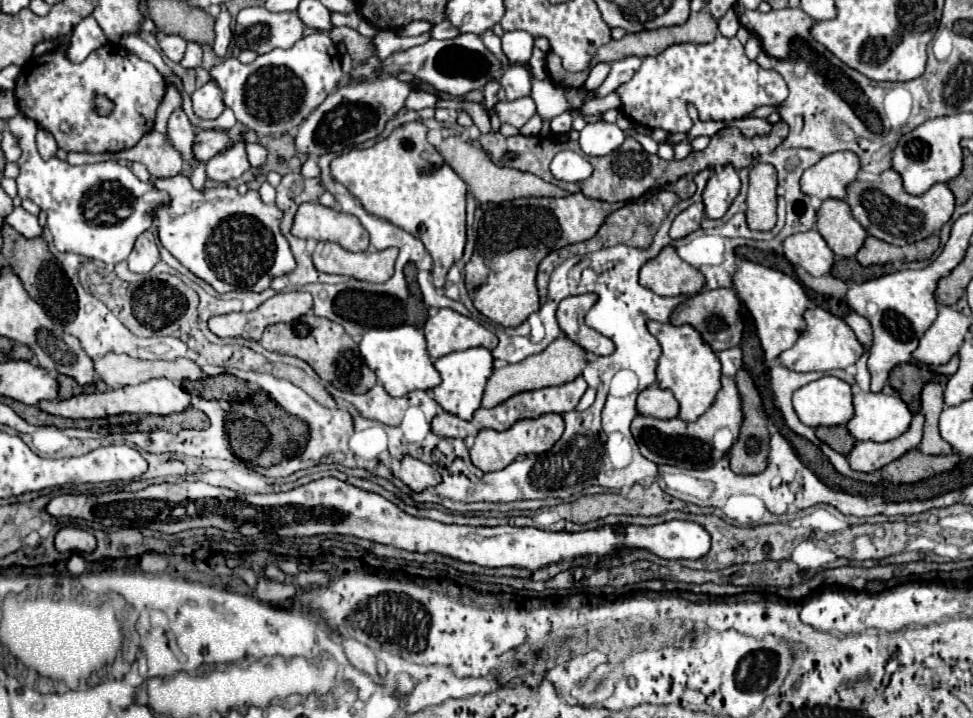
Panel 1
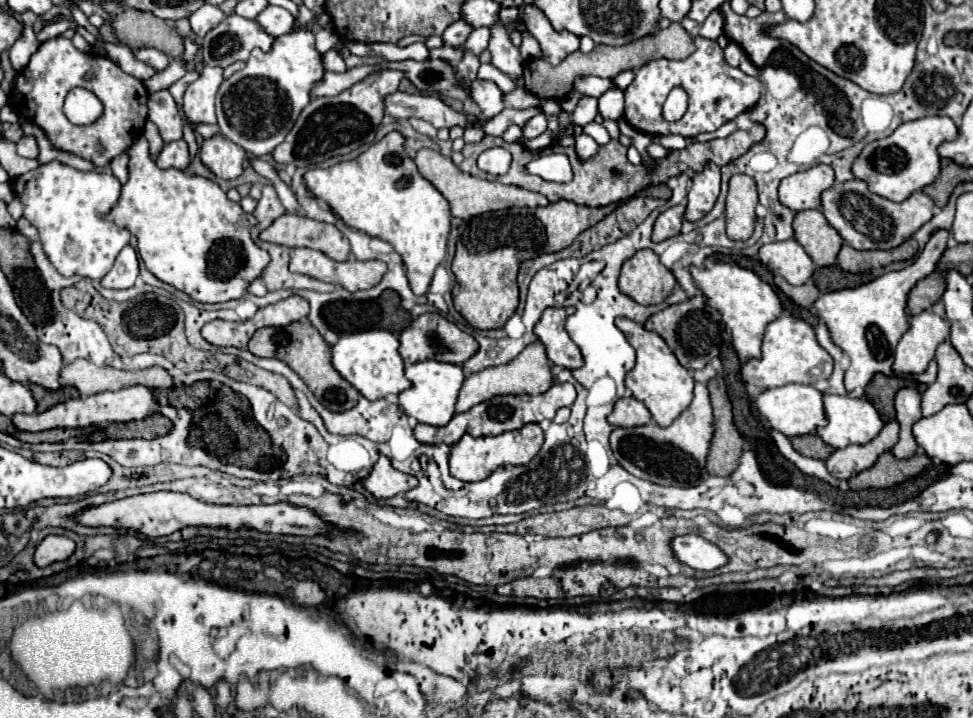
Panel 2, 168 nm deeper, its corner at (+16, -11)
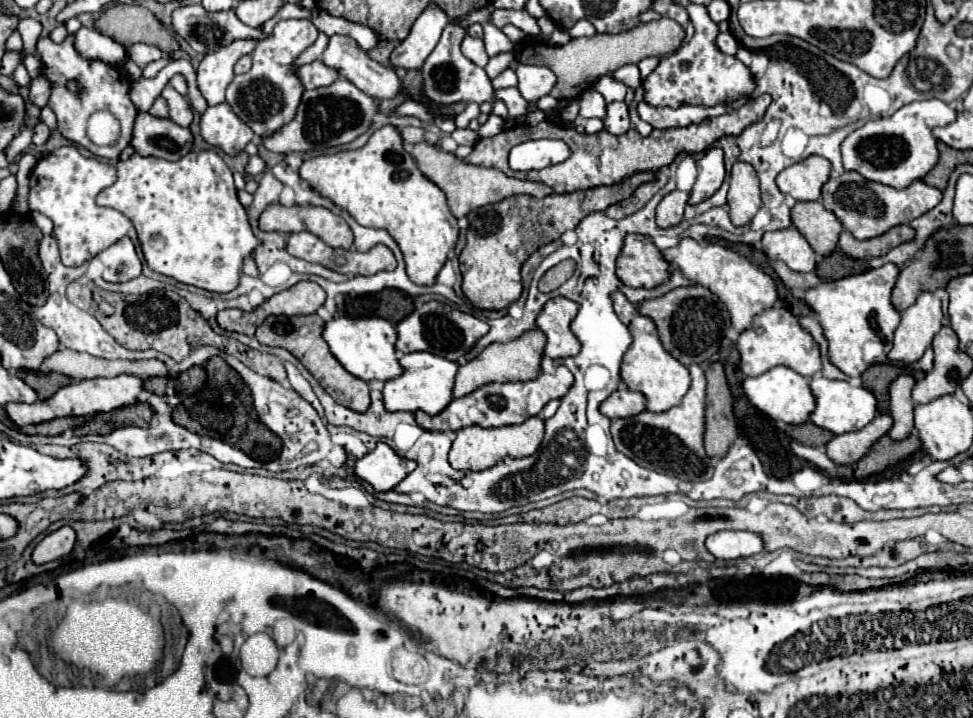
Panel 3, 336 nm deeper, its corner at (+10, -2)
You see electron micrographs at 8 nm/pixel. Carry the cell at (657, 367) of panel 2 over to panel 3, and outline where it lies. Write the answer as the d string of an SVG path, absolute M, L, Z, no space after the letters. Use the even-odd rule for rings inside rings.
M612 293L610 295L612 305L616 315L622 319L622 323L628 327L630 335L632 335L632 345L628 347L628 351L622 357L622 365L620 365L620 377L622 381L628 385L630 391L640 391L646 397L646 409L652 413L662 413L668 411L670 407L674 407L674 403L678 403L678 399L682 399L682 395L686 395L688 387L690 387L690 375L688 369L678 363L660 343L656 327L652 323L650 317L638 315L638 307L632 305L622 293Z

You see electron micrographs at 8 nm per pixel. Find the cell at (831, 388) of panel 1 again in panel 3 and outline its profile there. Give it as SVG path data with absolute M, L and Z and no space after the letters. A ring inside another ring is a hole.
M772 367L770 371L758 375L758 377L748 377L742 381L742 389L748 397L748 401L762 413L766 413L774 421L784 421L790 425L802 425L808 421L810 411L814 411L814 395L808 385L808 377L798 375L790 367Z

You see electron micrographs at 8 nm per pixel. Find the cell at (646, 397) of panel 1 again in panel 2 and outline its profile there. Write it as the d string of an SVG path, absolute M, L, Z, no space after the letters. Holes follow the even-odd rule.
M620 398L614 406L614 412L608 416L608 422L612 426L622 426L622 428L644 426L650 420L652 420L650 410L644 406L644 402L636 398Z

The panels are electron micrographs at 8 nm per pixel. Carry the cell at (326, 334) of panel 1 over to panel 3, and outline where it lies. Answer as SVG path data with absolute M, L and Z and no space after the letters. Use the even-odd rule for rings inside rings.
M312 313L312 315L296 315L296 317L268 317L258 329L256 339L262 345L272 347L284 347L288 349L312 375L314 379L328 391L328 395L338 403L344 405L356 413L364 413L370 407L370 389L368 383L350 375L330 353L328 343L322 339L322 327L324 321Z

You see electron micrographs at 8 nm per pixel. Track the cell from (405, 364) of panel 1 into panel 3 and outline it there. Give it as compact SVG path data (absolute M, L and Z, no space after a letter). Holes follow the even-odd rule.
M336 317L326 321L324 341L330 347L330 353L340 361L340 365L358 379L394 379L402 373L402 367L396 357L396 329L390 321L382 317L364 317L364 319L350 319L350 317Z

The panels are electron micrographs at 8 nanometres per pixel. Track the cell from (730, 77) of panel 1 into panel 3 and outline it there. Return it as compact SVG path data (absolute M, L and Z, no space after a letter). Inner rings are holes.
M688 3L686 5L688 17L694 25L694 37L690 39L688 45L680 47L674 55L670 57L662 57L660 65L656 67L656 71L652 71L646 79L644 79L644 87L646 87L646 103L654 105L654 107L680 107L680 105L724 105L728 99L740 99L744 95L750 95L754 91L754 79L748 71L748 67L744 63L740 63L736 57L722 53L716 45L714 39L718 35L718 25L710 19L708 11L704 5L696 5L696 3Z

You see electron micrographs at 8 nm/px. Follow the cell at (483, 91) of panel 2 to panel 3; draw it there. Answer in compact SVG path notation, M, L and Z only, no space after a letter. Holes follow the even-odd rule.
M452 19L438 45L434 47L434 51L428 55L428 59L424 61L422 65L422 97L426 97L430 103L436 103L436 105L452 105L452 103L484 103L484 101L490 101L492 95L494 95L494 87L492 87L492 81L488 79L486 71L478 65L474 65L468 57L464 57L464 53L460 51L460 43L462 39L466 37L468 29L466 27L460 27L458 25L460 19Z

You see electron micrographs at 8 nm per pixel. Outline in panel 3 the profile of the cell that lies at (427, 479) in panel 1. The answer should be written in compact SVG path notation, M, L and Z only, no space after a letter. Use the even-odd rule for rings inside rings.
M376 443L372 451L356 459L354 463L354 473L366 483L370 483L374 491L394 489L414 469L414 461L396 455L386 443Z

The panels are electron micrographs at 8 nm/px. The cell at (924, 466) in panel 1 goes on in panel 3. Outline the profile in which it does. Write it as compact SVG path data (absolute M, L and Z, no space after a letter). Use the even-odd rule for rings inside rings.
M910 433L906 439L902 441L892 441L888 435L880 437L868 451L868 459L866 455L856 463L852 477L854 479L864 479L866 475L876 475L882 473L886 467L898 463L900 459L916 453L920 449L920 439L918 433Z

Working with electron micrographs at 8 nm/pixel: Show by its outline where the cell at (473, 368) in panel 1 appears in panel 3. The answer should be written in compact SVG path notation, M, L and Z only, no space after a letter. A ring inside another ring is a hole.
M418 351L418 353L404 353L400 357L400 365L402 365L402 375L388 379L382 389L386 411L414 413L422 409L428 415L438 415L442 409L448 407L448 403L452 401L454 375L458 371L458 365L454 361L442 359L438 355L430 355L426 351Z

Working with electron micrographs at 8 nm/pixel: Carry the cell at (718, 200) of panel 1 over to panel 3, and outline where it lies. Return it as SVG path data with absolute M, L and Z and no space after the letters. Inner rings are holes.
M710 147L698 161L698 179L690 191L690 205L712 197L724 181L724 153L720 147Z

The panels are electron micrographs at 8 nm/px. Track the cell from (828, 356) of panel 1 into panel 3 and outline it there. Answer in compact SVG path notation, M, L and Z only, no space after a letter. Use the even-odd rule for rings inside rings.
M770 307L766 311L762 311L760 315L754 317L752 327L742 331L736 347L740 351L740 371L746 377L756 377L766 373L768 369L776 367L776 365L784 365L794 369L796 373L804 375L804 377L814 377L822 371L822 363L820 363L820 351L818 345L814 343L814 339L800 327L798 319L786 311L784 307ZM754 327L760 327L762 333L754 333Z

